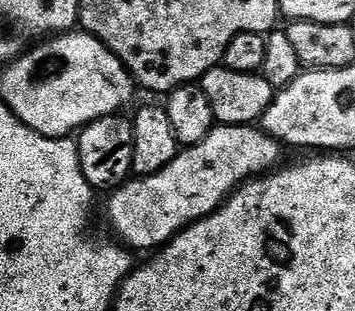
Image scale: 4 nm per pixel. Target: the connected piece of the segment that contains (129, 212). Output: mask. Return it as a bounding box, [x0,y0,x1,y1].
[105,124,282,246]

